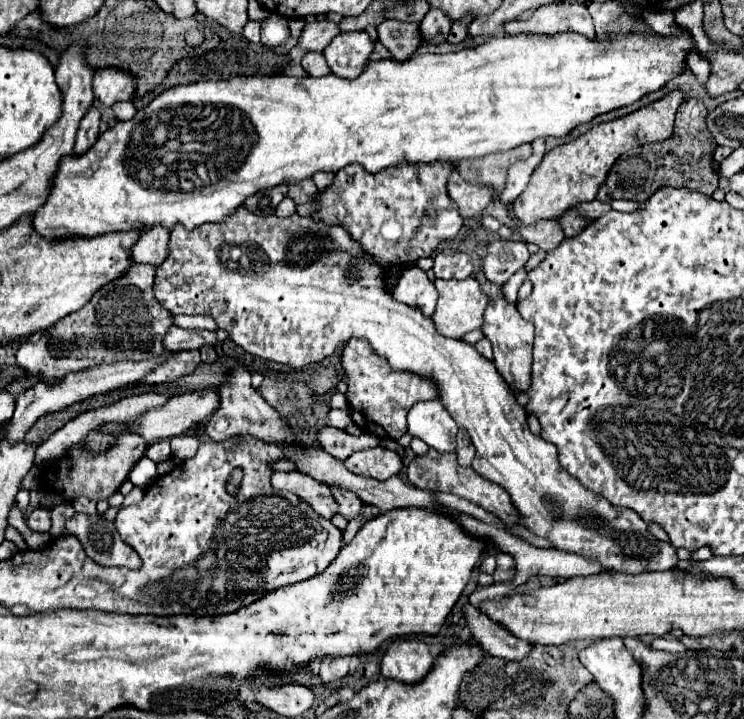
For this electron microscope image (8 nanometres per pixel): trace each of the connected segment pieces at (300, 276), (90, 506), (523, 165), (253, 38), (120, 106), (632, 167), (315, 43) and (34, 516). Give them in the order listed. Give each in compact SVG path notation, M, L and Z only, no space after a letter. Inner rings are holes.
M243 206L227 216L227 220L219 220L219 224L203 224L191 232L185 228L173 228L169 250L167 260L157 268L155 298L171 314L211 316L217 326L227 330L231 340L245 352L287 364L293 370L319 364L353 336L367 338L373 350L395 370L413 372L437 382L439 400L451 412L455 422L469 432L475 444L477 454L471 468L479 476L499 484L511 496L515 508L523 514L523 526L533 534L549 538L559 550L581 554L587 560L597 560L613 572L665 572L677 564L675 548L649 534L637 512L611 506L603 496L583 488L579 480L561 468L557 448L541 436L531 434L525 408L517 404L509 386L489 360L485 360L471 344L437 334L433 320L425 318L417 308L391 300L393 296L385 290L383 268L361 256L359 244L355 244L341 226L327 226L309 216L301 218L297 214L289 218L257 216ZM355 256L361 256L361 260L357 260L357 268L351 272L357 280L347 284L347 268Z
M75 500L72 502L72 505L77 513L84 513L91 516L97 514L96 502L92 500Z
M539 138L539 140L535 140L531 146L533 146L533 154L531 154L527 160L523 160L523 162L519 162L519 164L513 164L513 166L509 168L507 184L505 184L505 190L499 194L499 202L511 204L511 202L527 188L533 170L537 168L537 164L541 162L541 158L543 158L543 154L545 154L545 140Z
M249 20L243 29L243 36L255 44L261 41L261 22Z
M117 102L117 104L113 106L113 112L115 112L115 116L117 116L119 120L131 120L133 114L137 112L137 108L133 106L133 102Z
M685 100L675 118L675 130L673 136L663 142L651 142L645 146L637 146L631 152L623 154L617 164L611 168L607 180L599 188L597 200L611 202L611 200L637 200L645 202L655 190L659 188L689 188L695 192L703 192L711 196L719 184L719 174L713 170L717 168L713 154L717 150L715 138L709 134L709 128L705 124L707 110L703 102L699 100Z
M317 20L317 22L309 22L303 32L301 32L301 40L299 46L305 50L313 50L313 52L321 52L341 30L337 28L339 24L329 22L329 20Z
M35 508L31 512L31 516L27 518L27 526L33 532L49 532L51 528L51 514L47 508Z

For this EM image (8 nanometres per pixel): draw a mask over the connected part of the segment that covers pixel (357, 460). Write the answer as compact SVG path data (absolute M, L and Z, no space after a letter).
M369 448L351 454L345 460L345 468L351 470L357 476L375 478L375 480L387 480L391 476L397 476L403 468L403 462L399 454L387 450L387 448Z

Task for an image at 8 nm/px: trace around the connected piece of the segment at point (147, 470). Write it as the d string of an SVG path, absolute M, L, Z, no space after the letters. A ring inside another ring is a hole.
M143 456L143 458L135 464L135 468L131 470L129 480L133 482L133 486L141 486L141 488L151 486L151 484L157 480L157 466L155 466L155 462L149 460L147 456Z

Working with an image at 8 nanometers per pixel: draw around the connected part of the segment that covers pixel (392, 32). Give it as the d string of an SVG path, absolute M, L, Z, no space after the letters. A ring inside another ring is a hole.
M385 20L377 26L379 42L391 52L393 60L403 62L413 56L413 52L423 46L423 36L419 24L407 24L399 20Z

